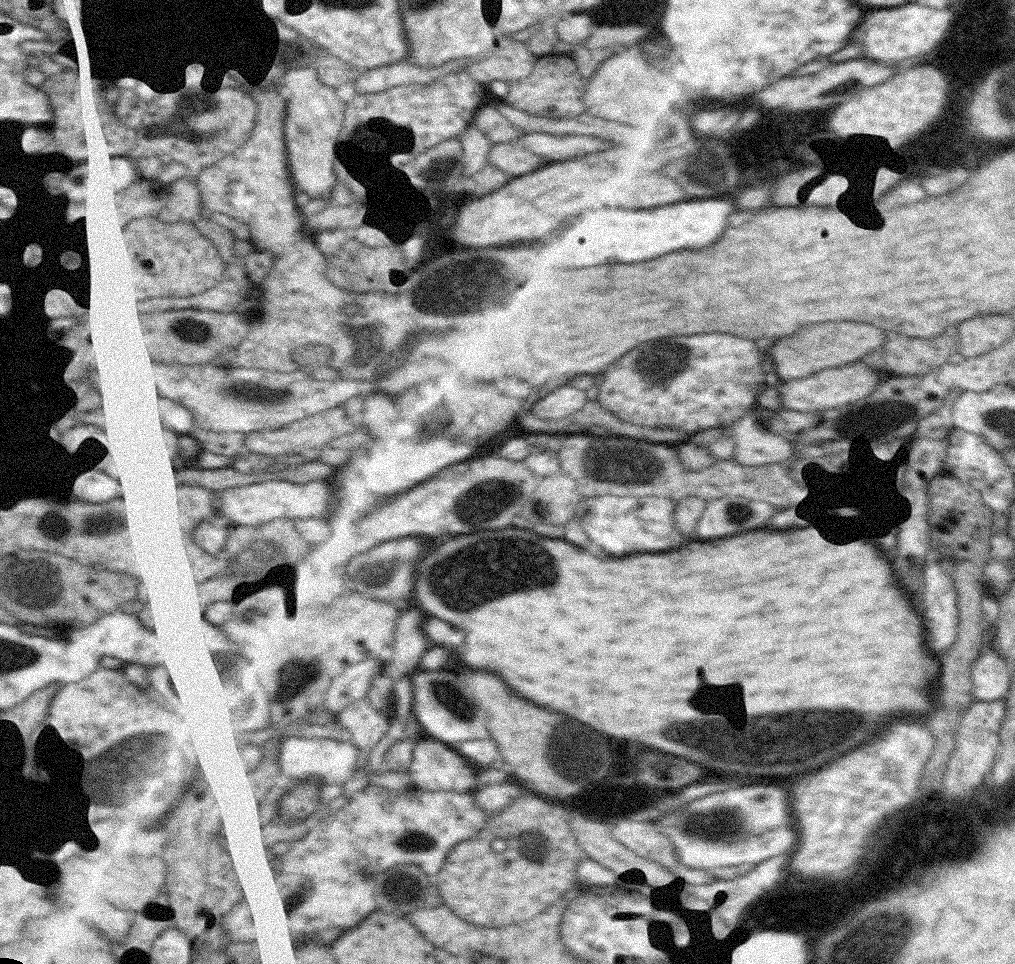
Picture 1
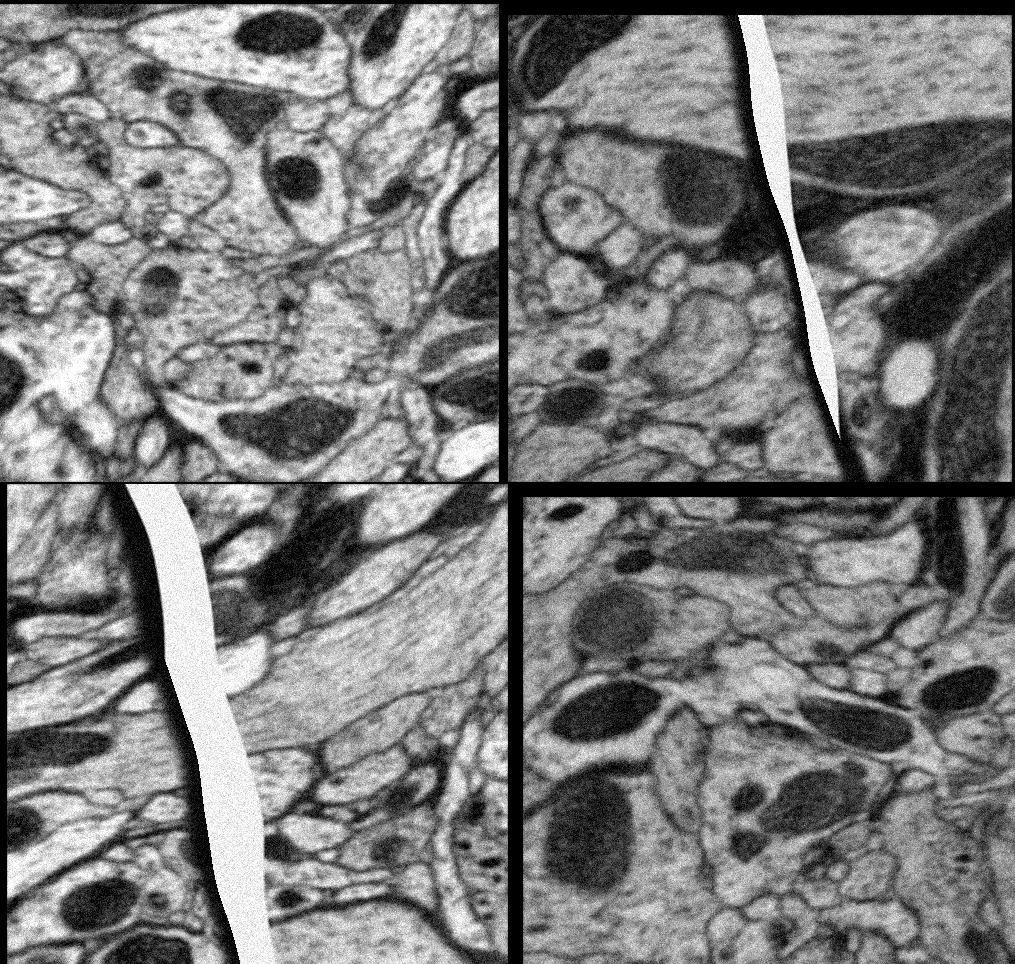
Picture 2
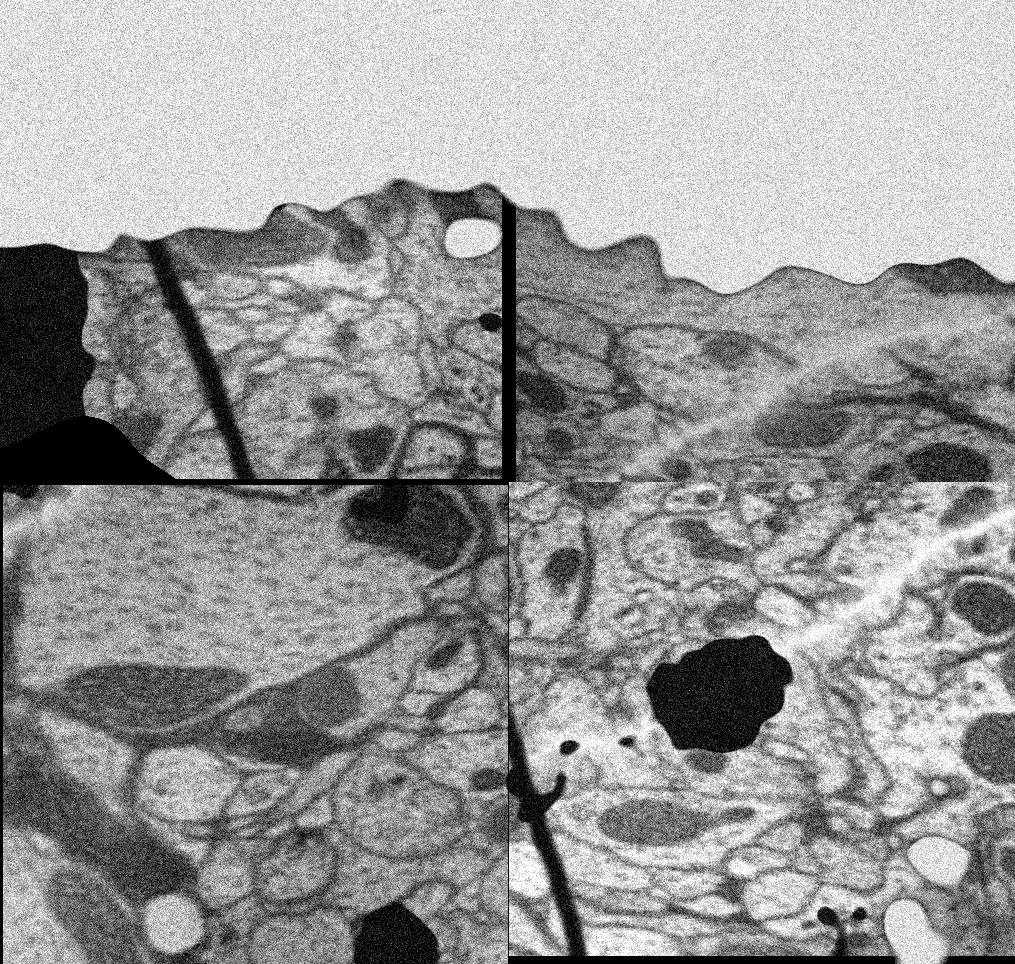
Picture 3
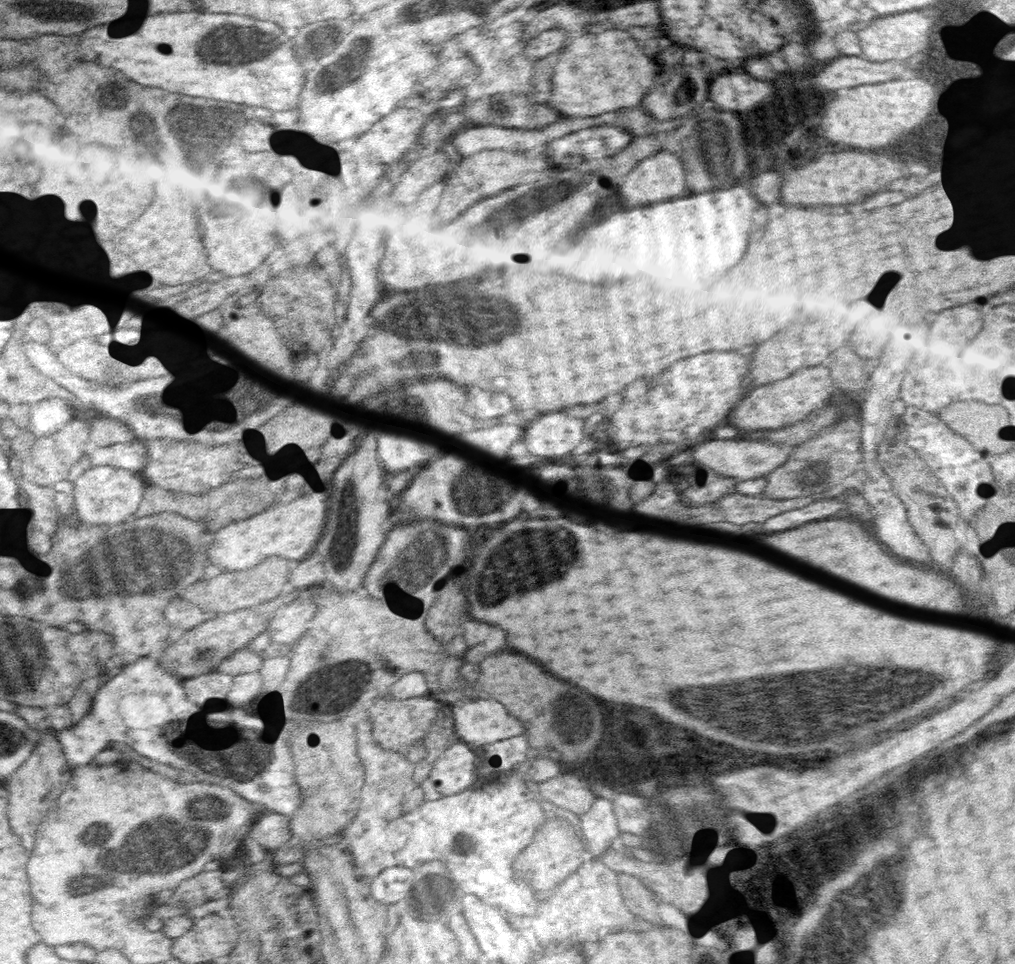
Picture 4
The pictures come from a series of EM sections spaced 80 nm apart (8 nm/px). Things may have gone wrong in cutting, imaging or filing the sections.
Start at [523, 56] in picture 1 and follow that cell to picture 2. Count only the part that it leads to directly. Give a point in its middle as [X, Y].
[25, 564]

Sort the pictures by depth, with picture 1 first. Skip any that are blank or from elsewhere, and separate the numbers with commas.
1, 3, 2, 4

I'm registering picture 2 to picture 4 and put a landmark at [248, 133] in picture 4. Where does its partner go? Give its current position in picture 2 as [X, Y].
[293, 117]

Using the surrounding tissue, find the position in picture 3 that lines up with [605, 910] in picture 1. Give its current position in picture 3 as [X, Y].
[306, 850]

